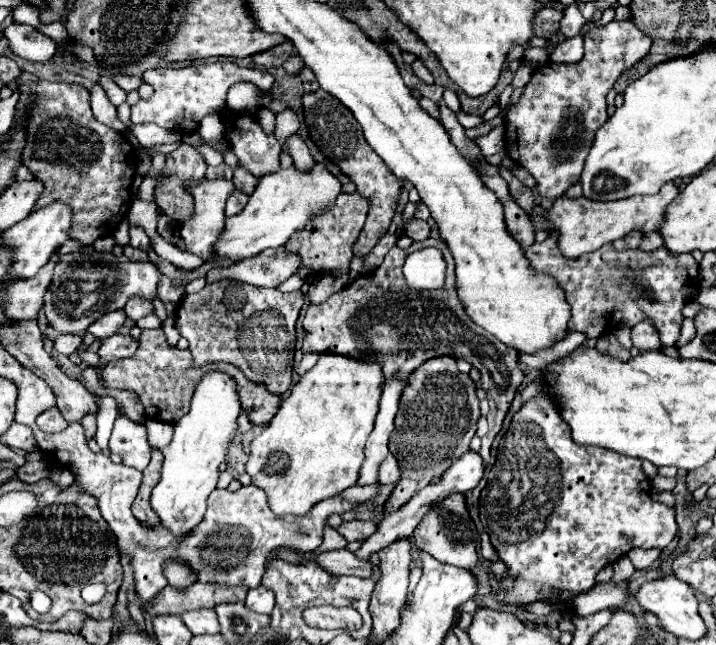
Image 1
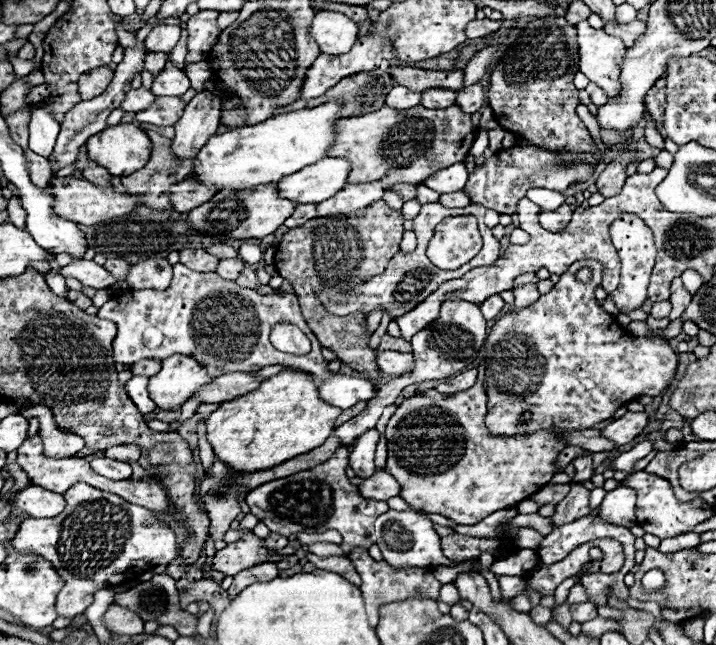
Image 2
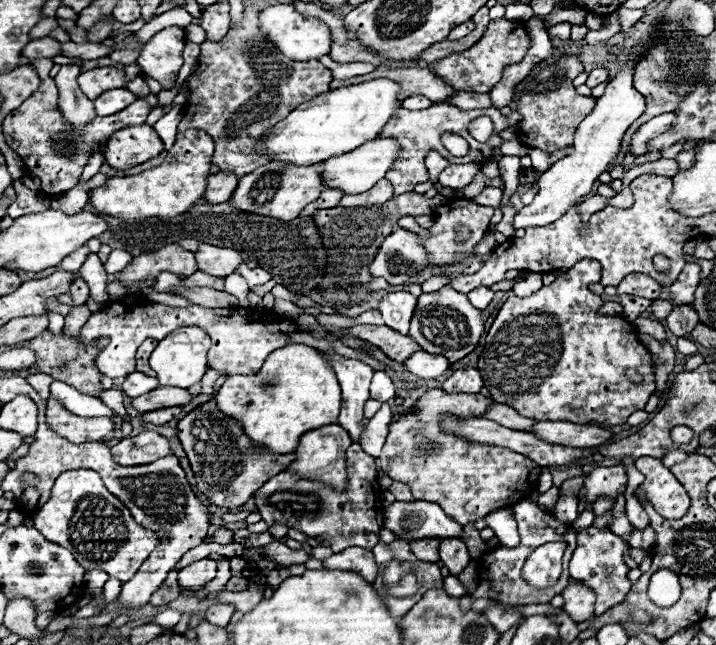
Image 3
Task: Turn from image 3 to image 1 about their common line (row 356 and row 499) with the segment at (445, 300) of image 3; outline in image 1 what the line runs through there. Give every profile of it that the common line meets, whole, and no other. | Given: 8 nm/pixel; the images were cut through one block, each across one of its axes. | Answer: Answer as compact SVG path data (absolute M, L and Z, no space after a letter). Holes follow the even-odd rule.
M454 494L440 502L430 514L414 530L414 546L422 552L432 554L436 560L460 566L460 568L474 568L476 566L476 538L474 538L474 522L468 516L464 496Z

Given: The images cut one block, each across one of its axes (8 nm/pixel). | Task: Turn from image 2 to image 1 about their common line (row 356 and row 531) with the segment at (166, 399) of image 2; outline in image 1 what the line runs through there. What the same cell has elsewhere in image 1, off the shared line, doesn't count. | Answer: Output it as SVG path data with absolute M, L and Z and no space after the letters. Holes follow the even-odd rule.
M208 372L202 382L198 384L194 398L192 398L192 406L190 412L186 416L182 416L176 424L174 424L174 440L162 448L164 454L164 464L162 464L162 476L160 482L154 486L152 496L150 496L150 504L152 510L160 516L160 524L168 528L168 532L174 532L172 536L182 538L188 532L192 532L200 520L204 518L206 512L206 498L210 496L210 492L216 488L216 478L218 478L218 464L224 462L226 450L234 438L234 430L236 430L236 418L240 414L240 400L236 396L236 382L224 374L224 372Z

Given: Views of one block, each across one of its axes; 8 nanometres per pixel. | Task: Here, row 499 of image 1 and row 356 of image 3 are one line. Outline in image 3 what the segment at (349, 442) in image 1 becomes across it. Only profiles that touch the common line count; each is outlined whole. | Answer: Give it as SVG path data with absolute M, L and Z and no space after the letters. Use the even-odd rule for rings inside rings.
M288 344L274 350L256 374L226 376L226 382L216 392L216 402L224 414L244 426L244 432L256 446L284 454L296 448L300 434L338 420L340 384L330 360L322 352L306 344Z

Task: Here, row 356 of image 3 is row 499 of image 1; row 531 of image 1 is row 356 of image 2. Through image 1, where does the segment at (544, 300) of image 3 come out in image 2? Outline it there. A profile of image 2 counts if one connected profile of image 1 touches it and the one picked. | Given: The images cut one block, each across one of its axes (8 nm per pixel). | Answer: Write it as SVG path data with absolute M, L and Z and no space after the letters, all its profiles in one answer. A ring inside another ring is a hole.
M580 260L574 262L556 282L556 286L540 296L534 304L520 308L518 312L502 314L486 342L484 342L484 362L486 362L486 392L488 392L488 414L486 424L492 434L510 436L518 432L518 424L524 412L530 412L530 424L526 432L548 430L552 426L570 428L570 430L586 430L592 428L628 404L628 400L640 396L662 396L670 386L676 366L678 354L670 348L664 338L636 338L624 336L624 328L616 322L614 316L606 314L604 308L596 302L594 290L602 284L604 266L596 260ZM580 268L592 268L592 280L582 284L576 280L576 272Z

